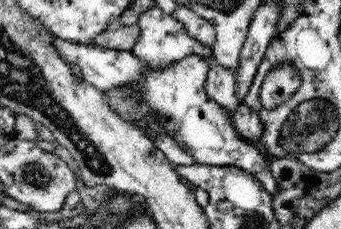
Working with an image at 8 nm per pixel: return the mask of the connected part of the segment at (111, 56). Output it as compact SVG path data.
M58 36L53 38L53 45L55 45L59 57L65 59L65 61L69 63L69 66L71 66L71 64L79 65L84 81L92 84L103 92L111 92L111 90L115 90L115 88L119 88L119 86L125 86L127 82L137 84L137 82L141 82L141 80L145 78L145 75L143 75L144 62L139 60L134 53L130 51L106 49L96 47L93 44L75 44L74 42L63 40Z

